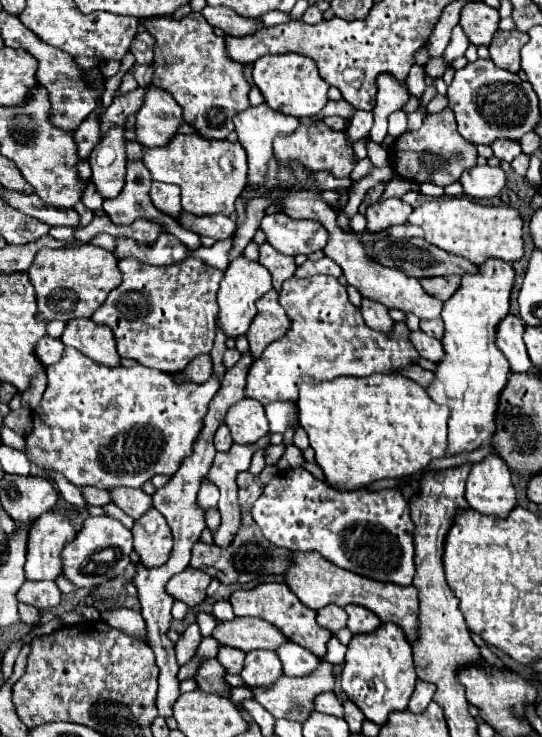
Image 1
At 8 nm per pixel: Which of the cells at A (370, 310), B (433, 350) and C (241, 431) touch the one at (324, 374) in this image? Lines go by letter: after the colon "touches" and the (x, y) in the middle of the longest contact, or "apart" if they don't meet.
A: touches (372, 327)
B: touches (413, 345)
C: touches (256, 400)

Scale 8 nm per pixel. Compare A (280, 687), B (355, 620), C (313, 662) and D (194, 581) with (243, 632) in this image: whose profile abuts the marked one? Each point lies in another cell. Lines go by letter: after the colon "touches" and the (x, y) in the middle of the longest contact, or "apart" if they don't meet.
A: apart
B: apart
C: touches (282, 645)
D: apart

